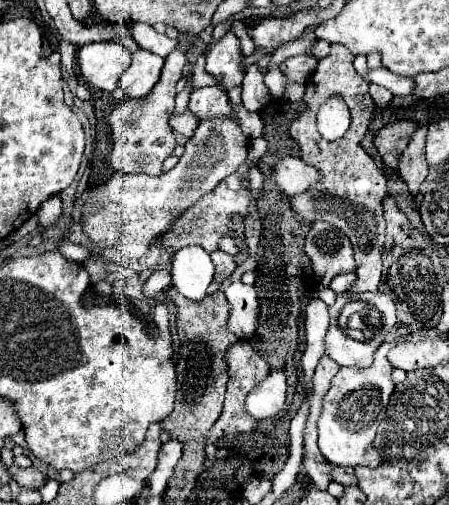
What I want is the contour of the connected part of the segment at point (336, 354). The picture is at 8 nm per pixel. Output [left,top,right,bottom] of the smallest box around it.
[326,315,386,368]

